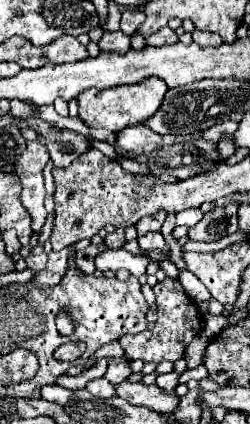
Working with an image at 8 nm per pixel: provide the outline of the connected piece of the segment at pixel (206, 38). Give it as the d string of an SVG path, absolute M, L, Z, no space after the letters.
M194 30L194 32L192 32L192 38L194 38L194 42L200 44L200 46L220 46L220 44L224 44L224 40L222 40L218 34L214 34L214 32Z

